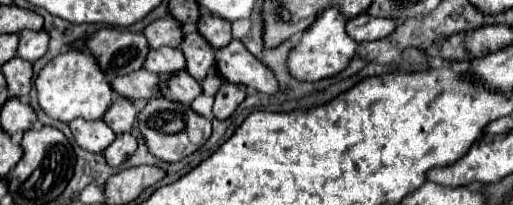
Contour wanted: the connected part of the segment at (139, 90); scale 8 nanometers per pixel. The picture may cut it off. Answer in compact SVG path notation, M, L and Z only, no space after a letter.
M140 68L132 74L118 76L112 80L112 88L130 100L150 100L160 92L160 76L156 72L146 72L146 68Z

